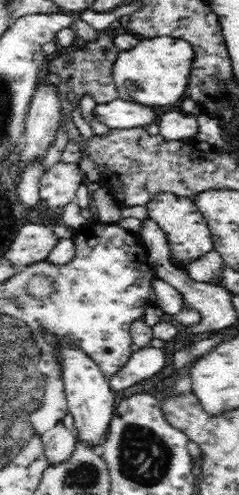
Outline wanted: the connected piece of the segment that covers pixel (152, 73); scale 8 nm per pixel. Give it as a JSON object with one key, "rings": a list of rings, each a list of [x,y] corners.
{"rings":[[[159,36],[140,38],[138,45],[128,51],[120,51],[113,64],[112,86],[117,88],[122,100],[146,106],[166,106],[186,96],[188,76],[195,61],[192,46],[184,39]]]}

